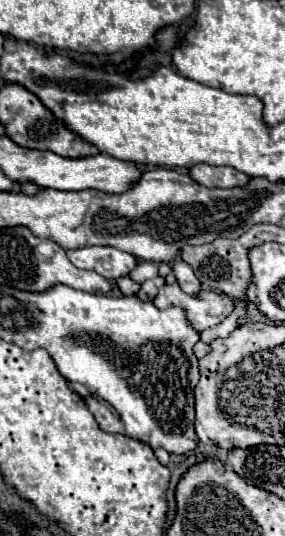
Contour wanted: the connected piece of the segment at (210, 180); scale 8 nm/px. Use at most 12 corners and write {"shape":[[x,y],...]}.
{"shape":[[193,165],[189,175],[217,189],[249,185],[251,177],[233,167]]}

